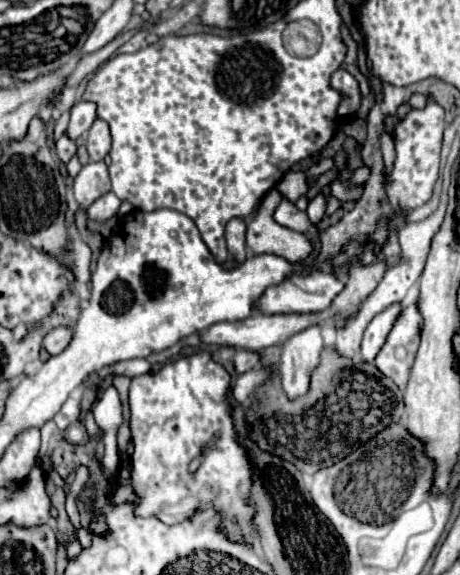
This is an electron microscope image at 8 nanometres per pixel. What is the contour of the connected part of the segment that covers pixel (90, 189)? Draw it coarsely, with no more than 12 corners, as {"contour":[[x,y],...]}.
{"contour":[[87,163],[75,177],[75,201],[87,209],[111,191],[107,165]]}

